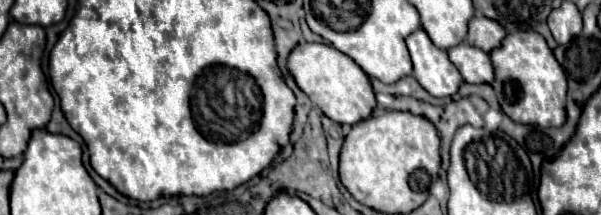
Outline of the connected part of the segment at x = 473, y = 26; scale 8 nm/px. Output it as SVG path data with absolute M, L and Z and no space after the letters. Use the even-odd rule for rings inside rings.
M474 16L468 22L466 42L470 46L482 48L484 52L490 52L490 50L498 48L498 44L502 42L504 36L506 36L506 30L496 20L490 20L486 16Z

